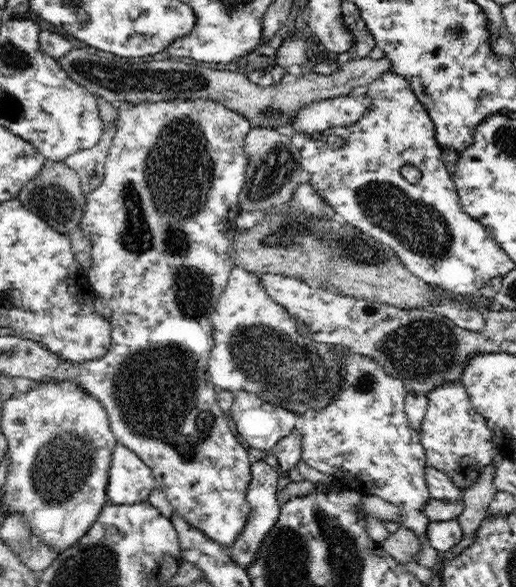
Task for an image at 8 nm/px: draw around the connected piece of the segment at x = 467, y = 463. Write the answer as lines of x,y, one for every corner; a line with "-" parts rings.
462,382
444,383
427,397
429,405
419,430
426,453
425,464
445,472
459,489
466,490
498,453
492,442
492,431
486,419
472,406

